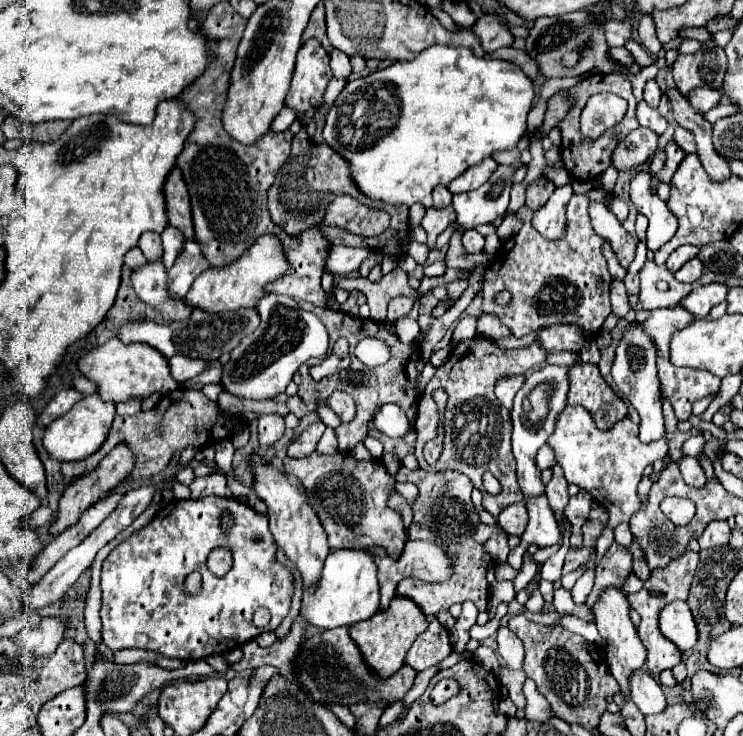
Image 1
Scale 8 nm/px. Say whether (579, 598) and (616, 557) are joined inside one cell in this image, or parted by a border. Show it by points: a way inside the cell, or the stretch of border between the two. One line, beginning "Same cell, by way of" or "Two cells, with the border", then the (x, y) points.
Two cells, with the border (586, 604), (588, 601), (588, 597), (594, 587), (596, 574), (595, 568)

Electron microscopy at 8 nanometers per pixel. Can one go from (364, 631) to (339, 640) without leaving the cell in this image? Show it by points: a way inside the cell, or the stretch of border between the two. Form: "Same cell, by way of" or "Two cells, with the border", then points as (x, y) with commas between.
Two cells, with the border (349, 626), (348, 633), (350, 634), (350, 639), (360, 650), (366, 667), (377, 678), (387, 679), (405, 665)

